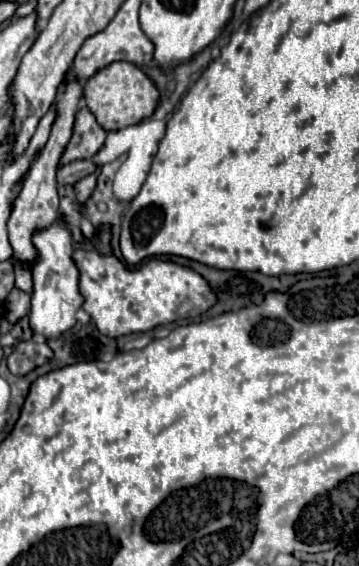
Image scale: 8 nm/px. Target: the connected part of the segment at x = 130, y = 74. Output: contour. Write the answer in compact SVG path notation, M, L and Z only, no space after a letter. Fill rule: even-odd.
M116 61L84 83L84 99L88 109L96 115L106 131L118 131L130 125L138 125L142 119L150 117L160 103L160 91L156 83L134 63Z

